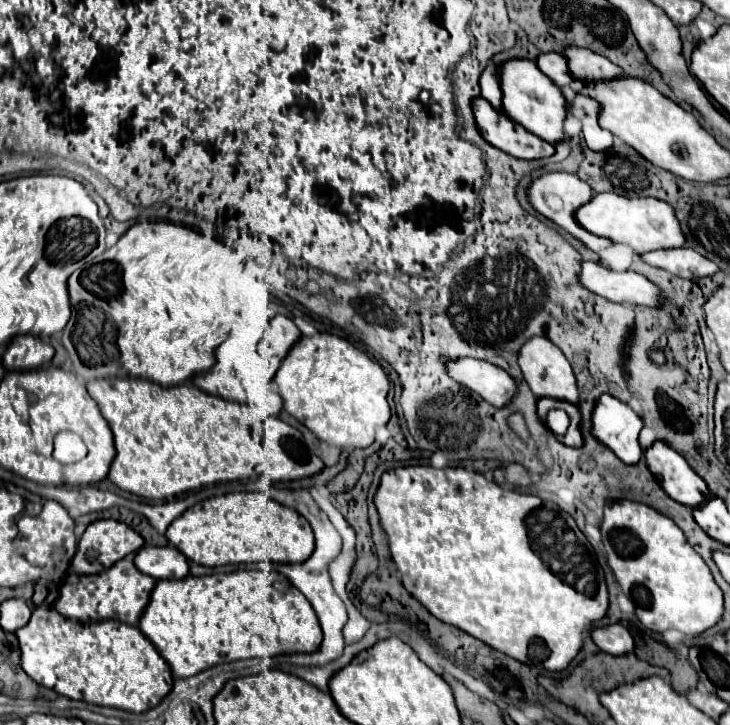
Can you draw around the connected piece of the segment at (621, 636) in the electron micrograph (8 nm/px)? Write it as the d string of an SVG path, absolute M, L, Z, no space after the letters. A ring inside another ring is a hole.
M611 624L611 626L597 628L593 630L591 636L593 636L593 642L611 656L625 656L633 652L635 648L633 636L629 634L629 630L623 624Z

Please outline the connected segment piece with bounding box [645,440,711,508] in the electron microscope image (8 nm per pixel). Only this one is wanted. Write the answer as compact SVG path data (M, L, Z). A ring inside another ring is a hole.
M657 440L645 450L645 462L661 488L679 504L701 506L711 494L703 478L667 442Z

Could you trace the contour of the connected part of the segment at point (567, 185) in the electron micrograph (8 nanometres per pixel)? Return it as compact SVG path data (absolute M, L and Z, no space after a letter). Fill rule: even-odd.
M549 172L549 174L543 174L543 176L535 178L529 184L529 188L527 188L527 200L535 208L537 214L545 216L553 224L557 224L559 228L563 228L565 232L569 232L573 238L581 240L589 250L599 252L599 250L603 250L603 248L607 248L607 246L613 244L611 240L605 240L605 238L599 238L599 236L589 234L587 230L583 230L575 222L575 210L579 206L583 206L585 202L591 200L591 188L589 188L589 184L585 184L583 180L579 180L575 174L569 174L569 172Z

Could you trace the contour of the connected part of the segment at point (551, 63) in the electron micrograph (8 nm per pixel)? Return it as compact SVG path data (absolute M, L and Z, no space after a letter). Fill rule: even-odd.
M545 52L537 56L537 66L539 70L549 76L557 86L569 86L571 90L579 92L581 90L581 80L569 76L569 68L567 68L567 60L565 56L557 54L557 52Z

